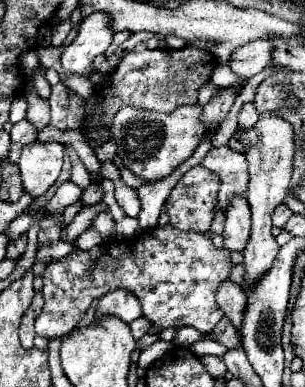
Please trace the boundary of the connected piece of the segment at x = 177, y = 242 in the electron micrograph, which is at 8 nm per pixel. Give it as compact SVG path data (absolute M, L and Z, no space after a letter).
M164 225L142 231L132 239L104 239L90 251L72 251L46 267L42 275L46 305L36 319L36 333L46 339L66 335L84 317L94 299L114 289L134 291L142 303L144 317L150 321L148 333L152 335L182 325L210 333L224 315L216 303L216 289L230 269L230 253L216 249L210 237L198 231L168 231L168 225Z

